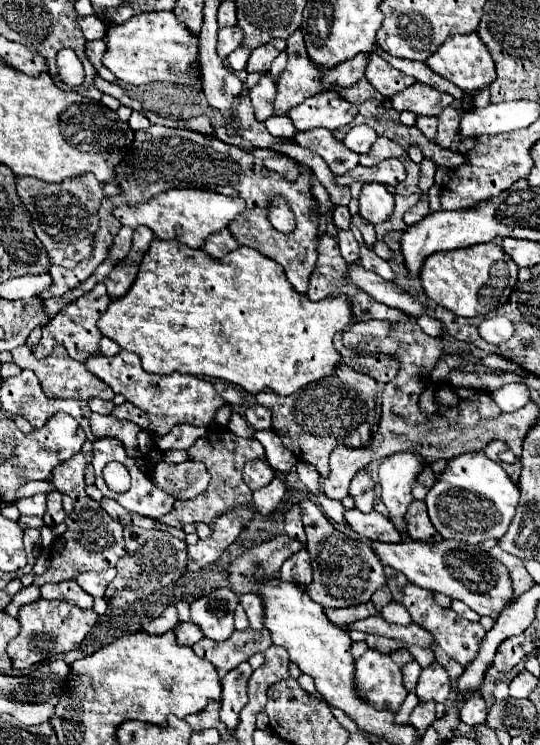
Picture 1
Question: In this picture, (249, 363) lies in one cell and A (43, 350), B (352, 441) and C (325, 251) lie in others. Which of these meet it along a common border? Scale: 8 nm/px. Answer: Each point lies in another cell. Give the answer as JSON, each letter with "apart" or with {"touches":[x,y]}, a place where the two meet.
{"A":{"touches":[99,318]},"B":{"touches":[300,387]},"C":{"touches":[332,296]}}

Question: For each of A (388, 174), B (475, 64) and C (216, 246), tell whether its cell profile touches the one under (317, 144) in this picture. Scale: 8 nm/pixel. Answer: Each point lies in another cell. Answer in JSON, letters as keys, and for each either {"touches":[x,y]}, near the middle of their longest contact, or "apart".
{"A":{"touches":[348,171]},"B":"apart","C":"apart"}

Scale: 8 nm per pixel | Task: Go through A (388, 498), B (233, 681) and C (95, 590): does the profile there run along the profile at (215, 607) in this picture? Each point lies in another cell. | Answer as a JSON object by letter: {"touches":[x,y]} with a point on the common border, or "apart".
{"A":"apart","B":"apart","C":"apart"}

